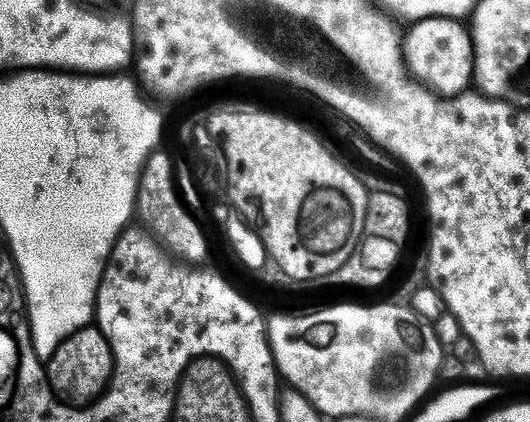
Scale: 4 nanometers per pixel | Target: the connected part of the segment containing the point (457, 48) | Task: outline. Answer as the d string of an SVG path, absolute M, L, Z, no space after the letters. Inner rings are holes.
M428 18L424 22L417 22L411 27L412 30L406 34L403 43L405 63L416 62L420 54L424 54L424 62L416 62L416 75L421 83L428 84L429 81L436 82L435 93L440 96L455 96L465 93L466 88L471 87L474 82L474 51L472 49L472 36L467 29L464 30L459 21L451 18ZM428 50L432 50L432 58L428 58ZM436 58L440 62L459 62L456 70L452 66L436 66Z

